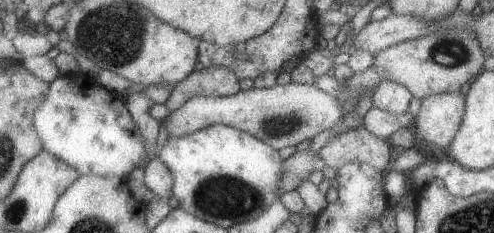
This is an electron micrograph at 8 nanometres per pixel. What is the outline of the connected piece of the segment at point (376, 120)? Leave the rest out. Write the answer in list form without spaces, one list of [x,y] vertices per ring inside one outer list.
[[[373,106],[361,118],[361,125],[365,130],[386,140],[396,130],[402,128],[412,130],[414,124],[415,115],[409,113],[399,115],[391,114]]]

